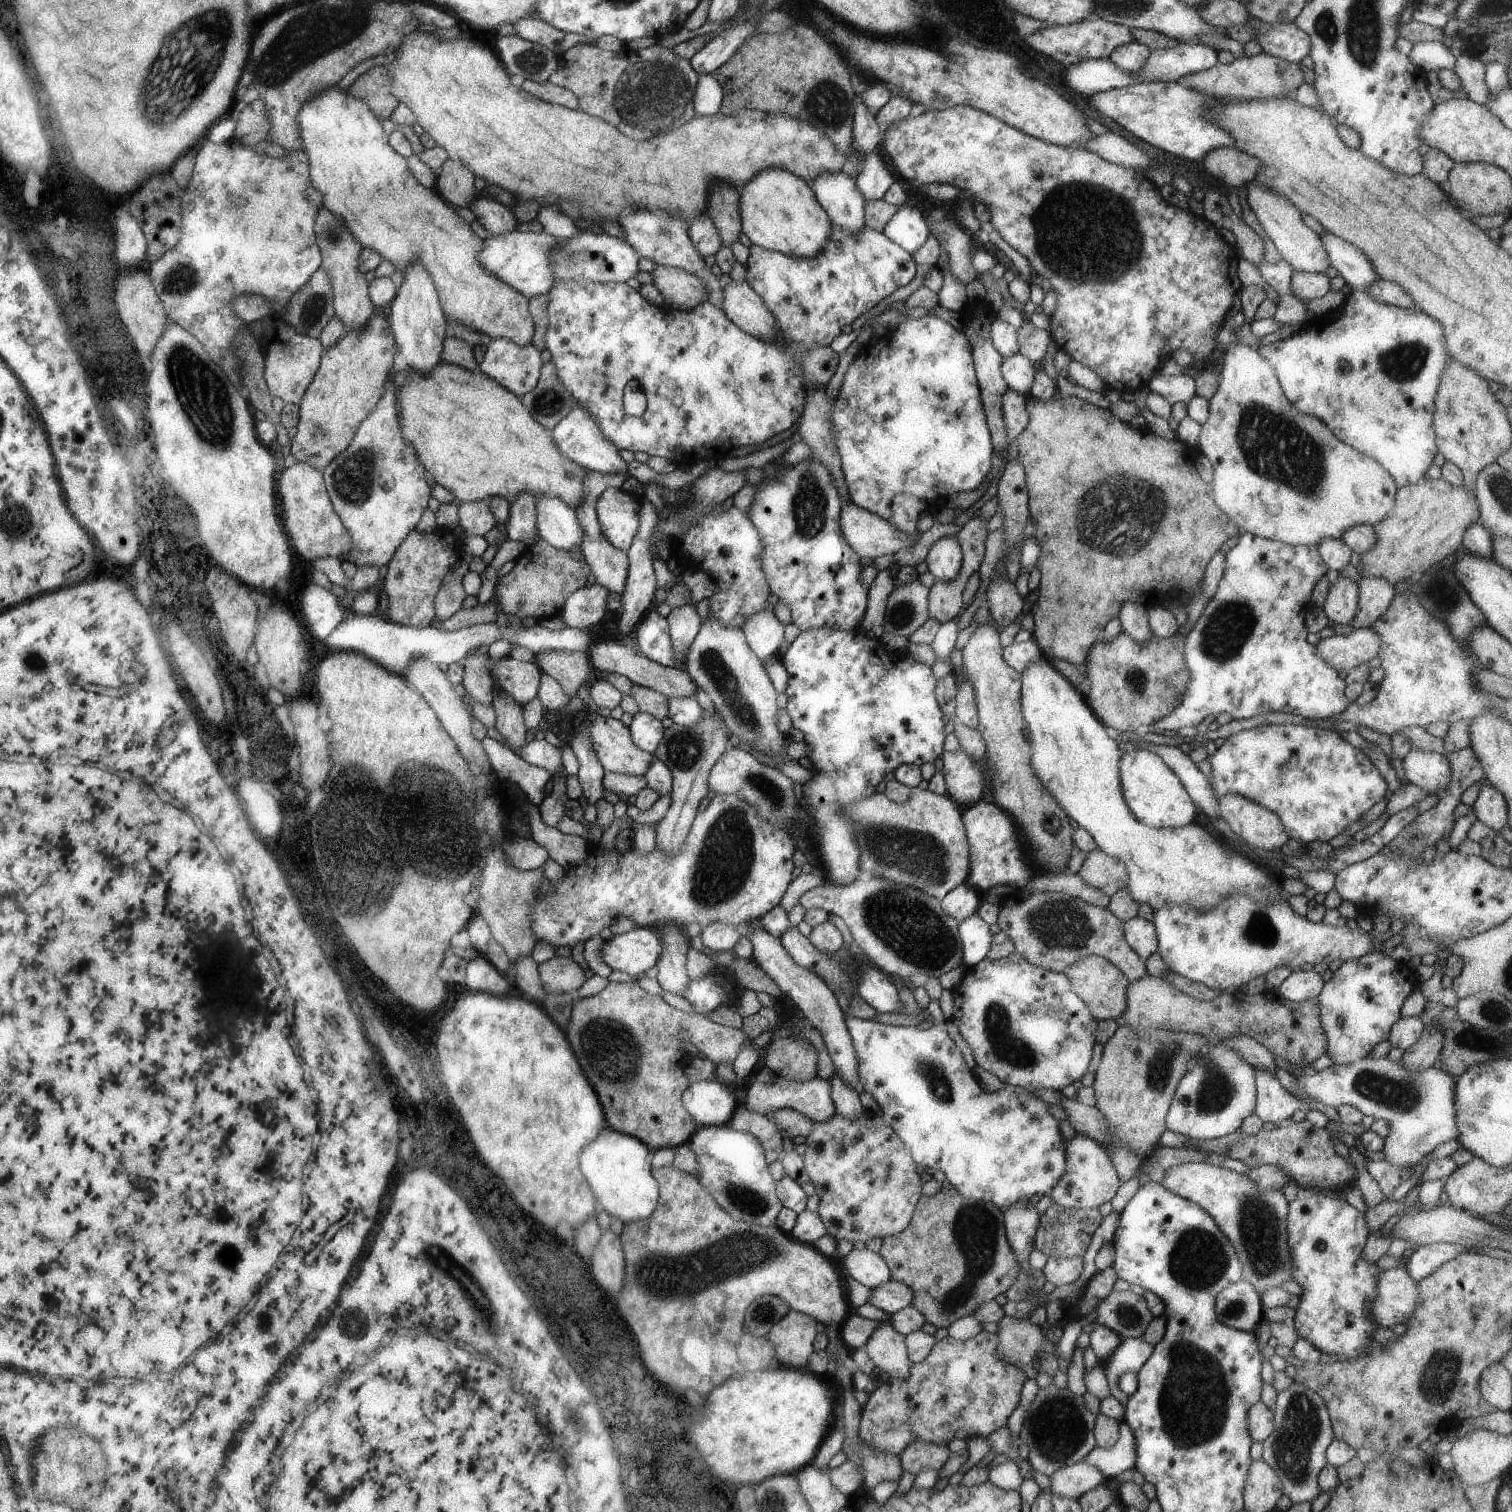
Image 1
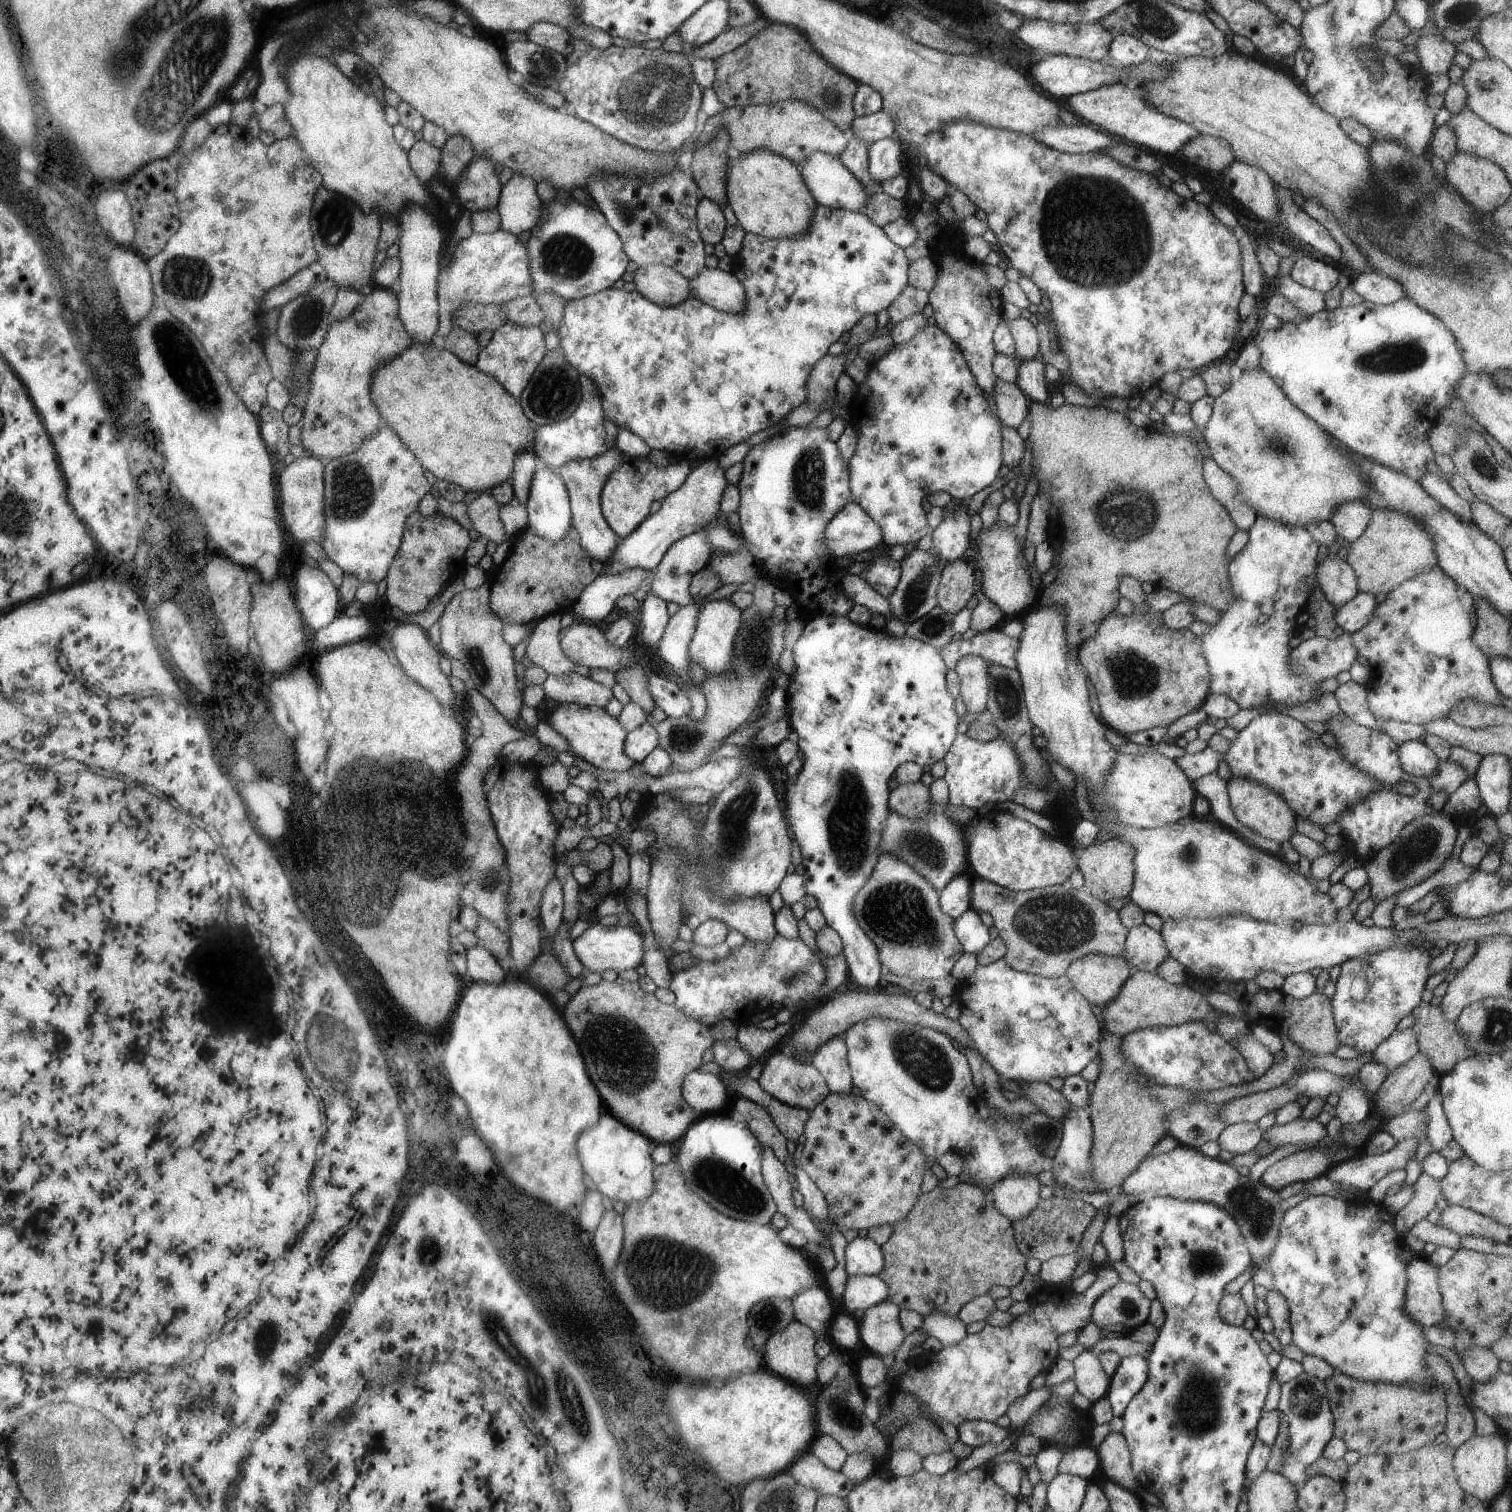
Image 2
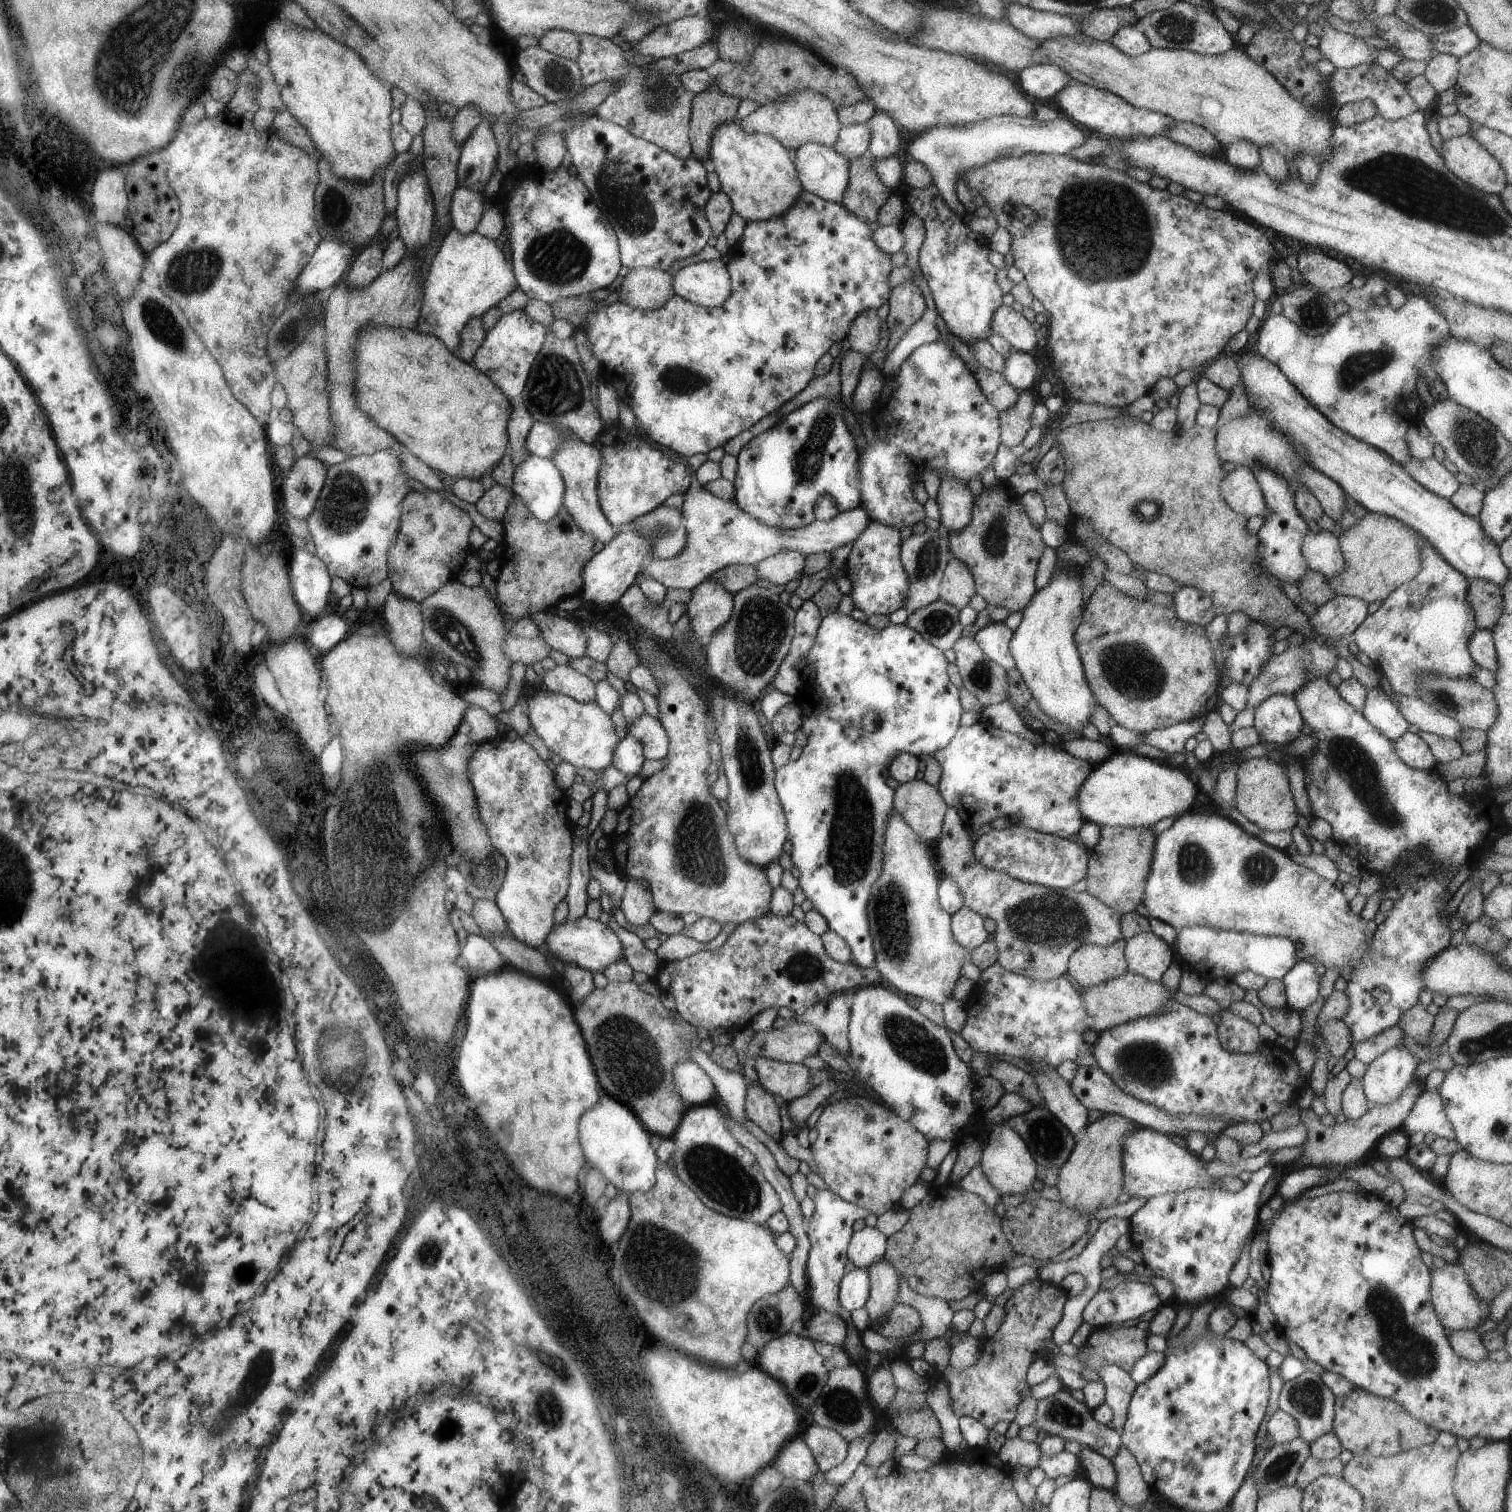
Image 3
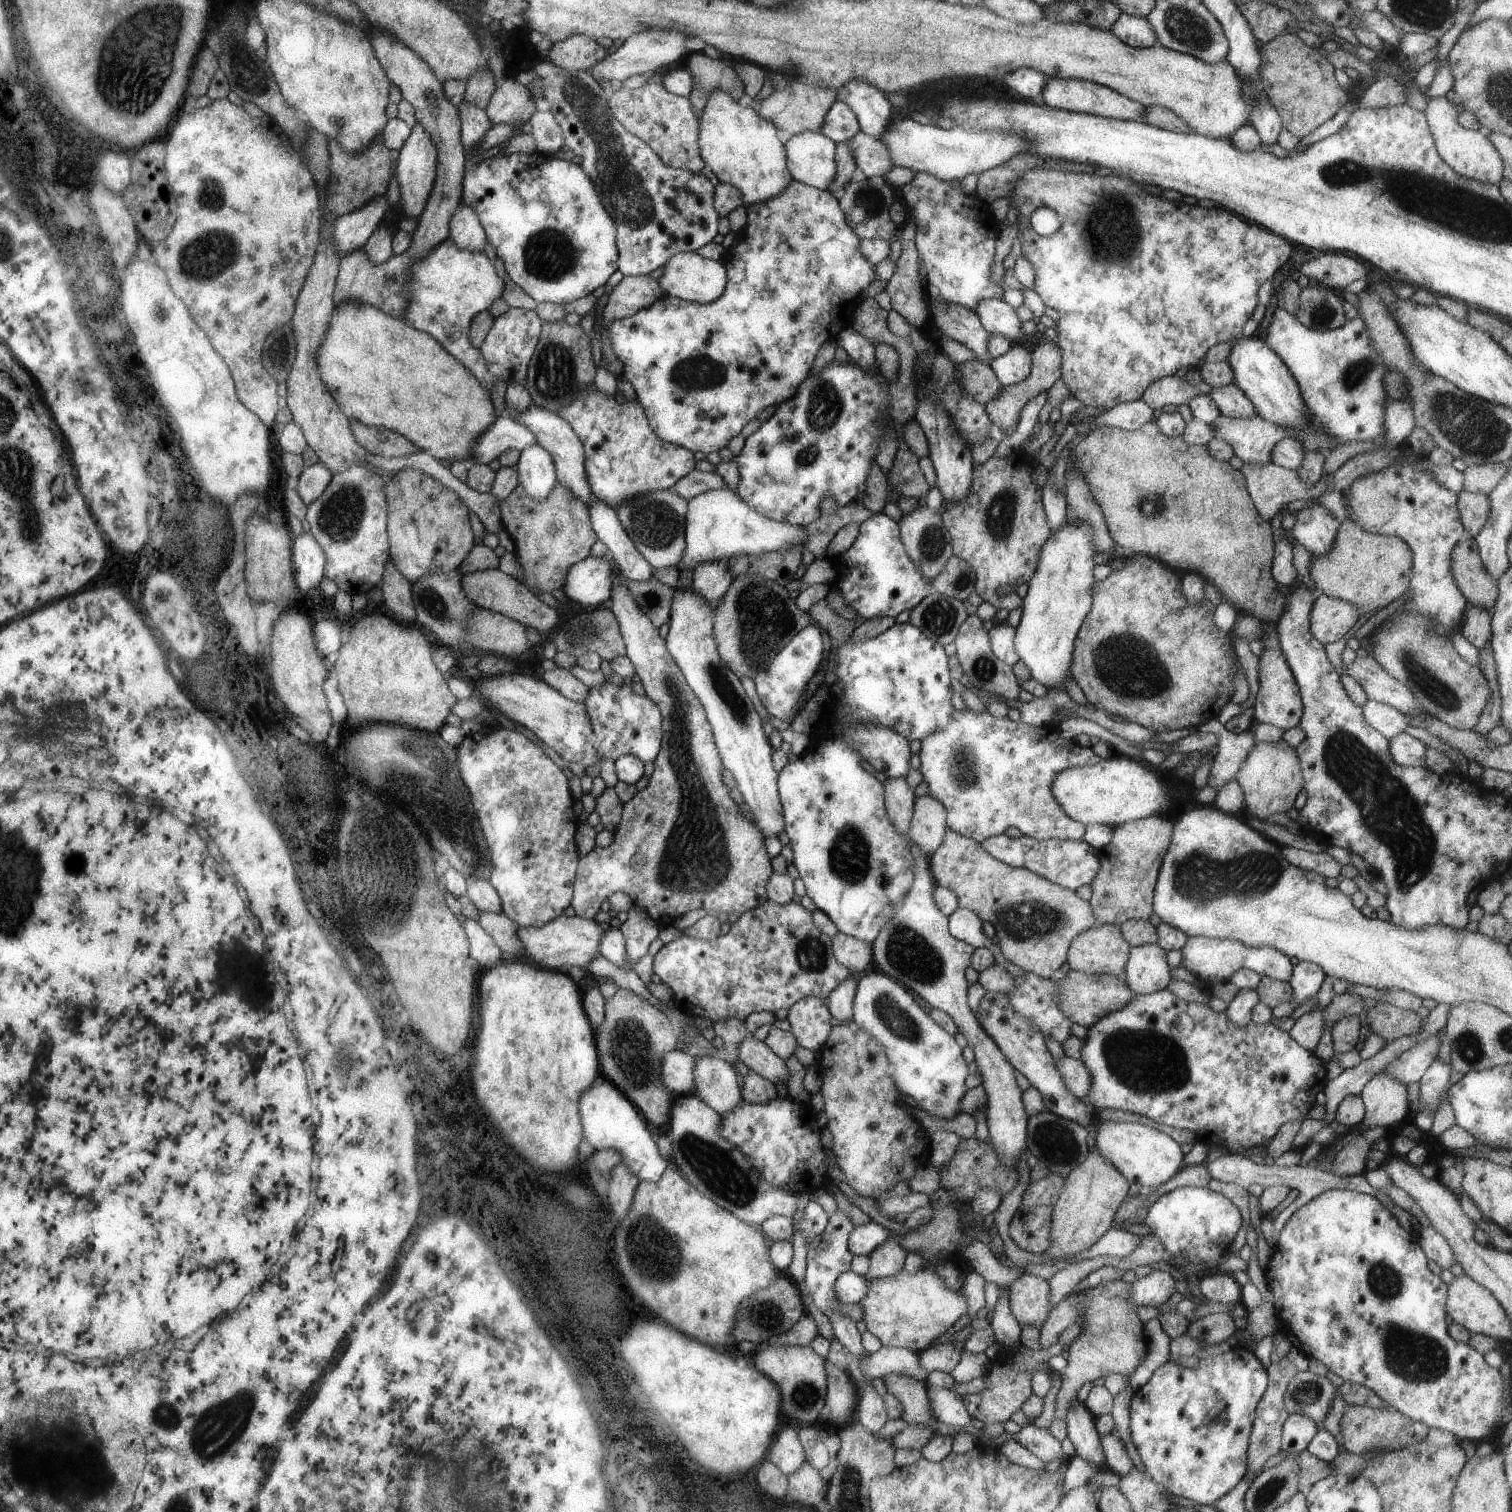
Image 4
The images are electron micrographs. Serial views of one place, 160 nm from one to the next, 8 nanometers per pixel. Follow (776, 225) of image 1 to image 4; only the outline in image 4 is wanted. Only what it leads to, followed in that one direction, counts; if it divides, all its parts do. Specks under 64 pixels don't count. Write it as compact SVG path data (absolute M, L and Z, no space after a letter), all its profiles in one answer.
M724 89L713 90L708 95L699 115L699 151L706 170L714 172L719 182L736 187L746 206L777 197L793 179L787 169L786 147L778 139L776 128L772 121Z

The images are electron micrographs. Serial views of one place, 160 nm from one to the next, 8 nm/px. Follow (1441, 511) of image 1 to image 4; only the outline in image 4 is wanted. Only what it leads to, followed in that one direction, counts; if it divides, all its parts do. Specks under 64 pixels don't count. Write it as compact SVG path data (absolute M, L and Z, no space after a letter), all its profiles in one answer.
M1346 518L1333 547L1325 555L1311 554L1309 573L1319 594L1353 604L1362 616L1381 610L1408 591L1412 563L1410 547L1399 536L1366 532Z

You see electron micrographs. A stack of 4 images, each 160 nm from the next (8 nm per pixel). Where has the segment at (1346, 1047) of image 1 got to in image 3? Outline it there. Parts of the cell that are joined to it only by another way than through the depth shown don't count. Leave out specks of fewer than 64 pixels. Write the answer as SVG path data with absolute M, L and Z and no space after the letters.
M1316 677L1313 679L1308 679L1303 685L1300 685L1298 690L1295 690L1294 696L1300 709L1303 721L1306 725L1313 729L1314 738L1318 740L1317 747L1312 750L1312 752L1306 753L1302 757L1302 762L1304 762L1303 771L1305 772L1305 788L1310 801L1312 817L1322 818L1326 820L1330 826L1332 826L1331 839L1336 842L1341 847L1341 852L1344 855L1348 855L1349 858L1358 860L1360 866L1372 870L1373 872L1380 873L1382 875L1390 875L1394 870L1395 866L1402 861L1404 857L1416 854L1425 853L1428 859L1431 859L1434 863L1437 863L1437 867L1429 874L1426 875L1406 875L1406 878L1399 884L1398 889L1398 900L1394 901L1392 909L1386 914L1386 918L1377 925L1377 929L1373 934L1373 941L1371 944L1371 949L1369 954L1359 962L1357 968L1353 970L1353 976L1351 981L1347 984L1347 995L1349 996L1349 1007L1344 1016L1343 1020L1350 1029L1352 1033L1354 1043L1359 1043L1363 1040L1368 1040L1370 1037L1375 1037L1380 1033L1384 1032L1386 1029L1393 1027L1401 1020L1401 1014L1412 1008L1416 1003L1418 1003L1418 995L1422 992L1423 985L1421 984L1421 968L1433 957L1436 956L1441 950L1444 950L1448 945L1450 945L1450 938L1452 938L1453 931L1448 925L1450 922L1451 914L1448 913L1446 905L1448 901L1452 899L1446 898L1446 888L1448 888L1449 882L1456 876L1456 873L1471 860L1472 852L1474 848L1479 844L1494 844L1494 840L1500 836L1500 832L1494 836L1494 826L1491 820L1488 820L1488 816L1484 813L1484 806L1482 802L1479 801L1478 797L1463 795L1458 793L1453 793L1448 786L1448 783L1436 772L1436 770L1424 770L1415 769L1404 764L1396 751L1394 750L1394 743L1389 738L1386 738L1379 730L1376 730L1368 721L1367 718L1353 706L1350 706L1338 692L1335 686L1332 686L1332 681L1326 677Z

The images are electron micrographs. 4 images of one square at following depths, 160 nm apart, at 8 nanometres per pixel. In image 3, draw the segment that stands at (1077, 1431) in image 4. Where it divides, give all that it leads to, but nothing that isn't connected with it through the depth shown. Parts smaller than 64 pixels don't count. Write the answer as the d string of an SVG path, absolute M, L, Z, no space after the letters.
M1082 1447L1077 1457L1083 1475L1094 1486L1113 1490L1116 1485L1117 1474L1111 1460L1088 1447Z

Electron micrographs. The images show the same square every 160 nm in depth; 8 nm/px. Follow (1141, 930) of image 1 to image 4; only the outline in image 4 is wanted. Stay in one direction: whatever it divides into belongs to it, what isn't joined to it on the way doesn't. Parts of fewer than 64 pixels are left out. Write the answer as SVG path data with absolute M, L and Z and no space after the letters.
M1158 944L1131 947L1124 981L1136 995L1147 995L1167 988L1172 978L1166 951Z

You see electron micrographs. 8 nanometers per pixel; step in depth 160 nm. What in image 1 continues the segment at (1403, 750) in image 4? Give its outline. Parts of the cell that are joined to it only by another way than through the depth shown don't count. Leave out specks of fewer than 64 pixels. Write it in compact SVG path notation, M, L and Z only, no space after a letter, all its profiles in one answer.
M1412 749L1404 756L1402 772L1408 783L1442 797L1450 782L1450 763L1445 755Z

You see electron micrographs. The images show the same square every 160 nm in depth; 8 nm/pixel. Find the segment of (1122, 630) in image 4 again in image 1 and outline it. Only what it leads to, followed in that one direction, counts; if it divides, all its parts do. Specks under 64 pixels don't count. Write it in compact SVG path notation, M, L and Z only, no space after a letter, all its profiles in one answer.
M1122 631L1108 642L1094 643L1089 649L1083 671L1090 681L1086 698L1089 707L1103 724L1114 732L1137 732L1169 715L1183 701L1191 674L1185 660L1185 634L1176 633L1172 639L1152 636L1141 643L1130 633Z

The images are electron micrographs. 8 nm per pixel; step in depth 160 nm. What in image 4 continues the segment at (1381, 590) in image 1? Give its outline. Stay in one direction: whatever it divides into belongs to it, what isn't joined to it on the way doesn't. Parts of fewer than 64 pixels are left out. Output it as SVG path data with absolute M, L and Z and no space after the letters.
M1319 594L1309 612L1310 632L1324 646L1341 639L1360 617L1349 602Z

